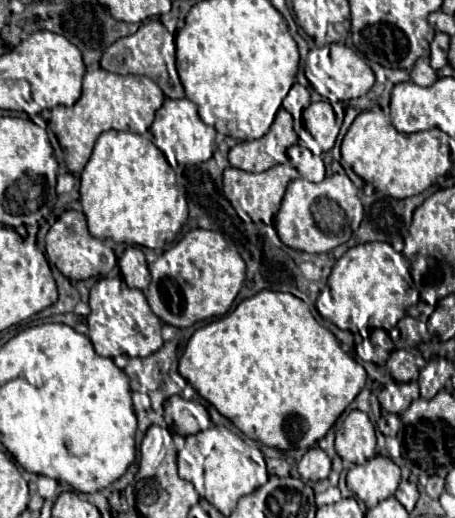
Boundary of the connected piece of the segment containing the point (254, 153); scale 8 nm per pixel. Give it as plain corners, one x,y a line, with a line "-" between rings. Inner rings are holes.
280,108
270,132
258,140
238,142
230,154
230,166
246,172
264,172
276,164
286,164
288,146
296,144
298,136
294,132
293,118

